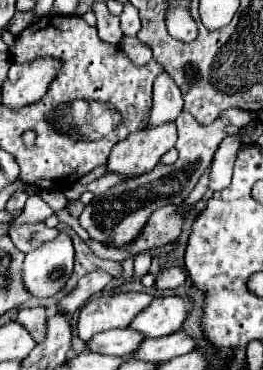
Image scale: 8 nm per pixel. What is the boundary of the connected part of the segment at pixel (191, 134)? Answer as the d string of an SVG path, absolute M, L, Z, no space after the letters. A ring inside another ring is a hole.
M181 112L175 124L177 124L178 133L175 148L179 150L179 158L175 164L171 164L171 166L157 164L153 172L109 188L105 194L95 196L85 206L85 210L79 214L81 228L87 230L87 234L91 234L93 240L97 240L97 242L109 240L115 244L131 242L141 232L141 228L147 224L153 210L157 210L159 206L179 204L181 200L185 200L187 194L191 194L191 190L203 176L203 172L207 170L207 166L211 164L213 154L219 148L219 144L223 142L223 138L227 136L227 128L229 128L227 118L217 118L217 122L213 122L211 126L201 126L187 112Z

